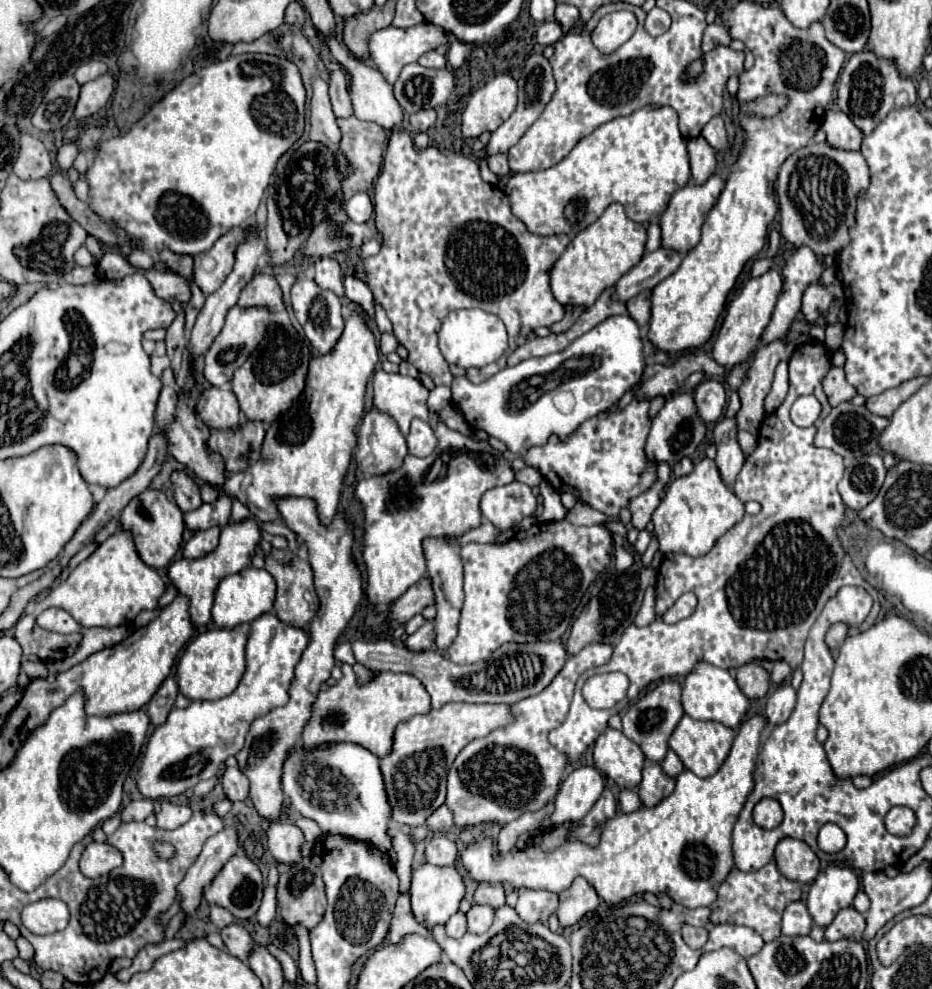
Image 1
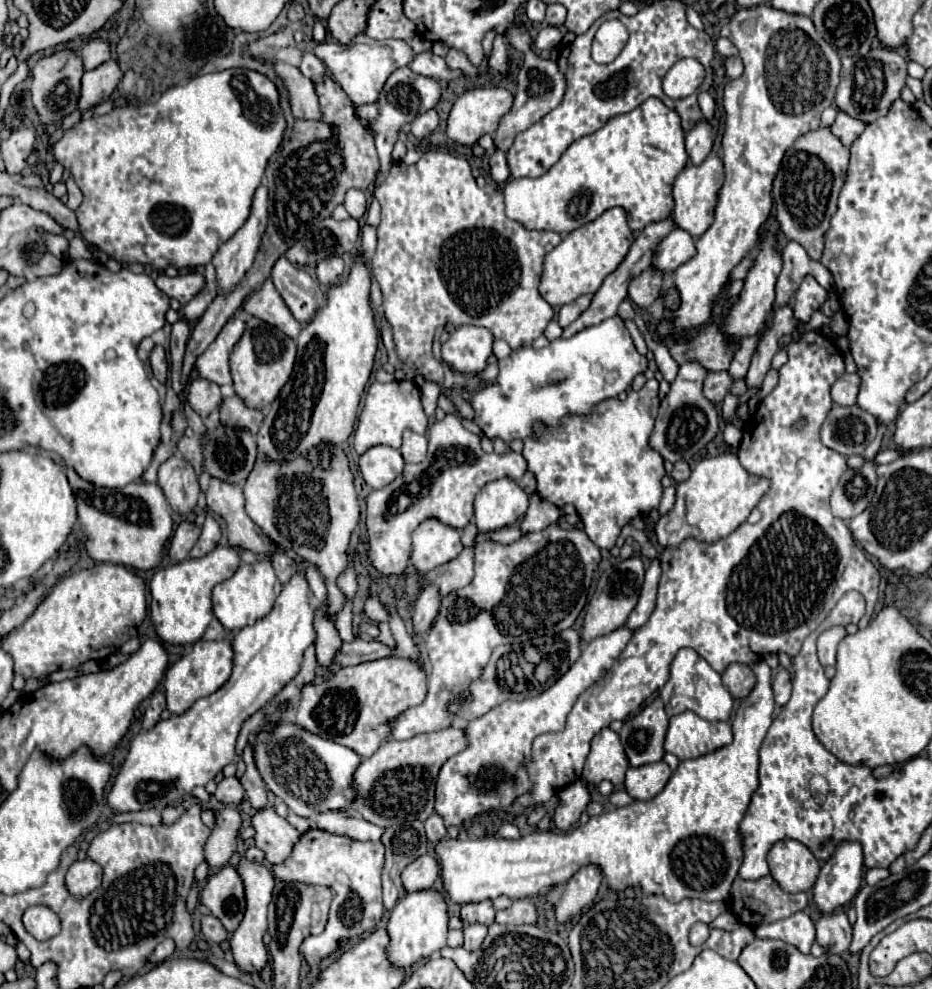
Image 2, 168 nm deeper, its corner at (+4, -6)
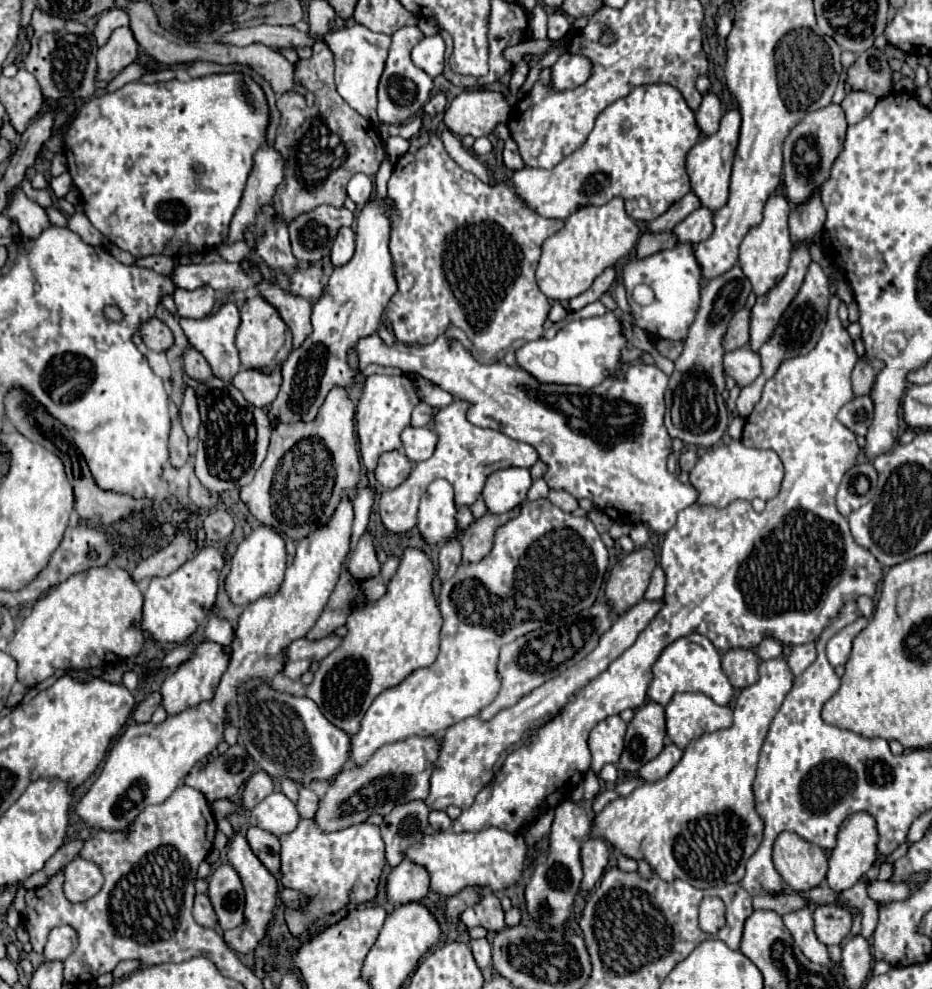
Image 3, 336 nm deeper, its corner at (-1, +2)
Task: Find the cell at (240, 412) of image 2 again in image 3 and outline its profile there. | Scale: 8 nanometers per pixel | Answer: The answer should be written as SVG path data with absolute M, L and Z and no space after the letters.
M240 369L232 381L232 385L244 395L244 399L260 409L272 405L274 397L278 395L280 383L282 383L280 371L274 375L264 375L252 369Z

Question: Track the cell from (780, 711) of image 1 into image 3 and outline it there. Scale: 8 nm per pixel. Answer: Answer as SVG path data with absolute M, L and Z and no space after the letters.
M806 643L806 645L796 645L792 647L792 653L788 657L788 667L792 671L794 677L798 677L816 657L816 649L814 643Z

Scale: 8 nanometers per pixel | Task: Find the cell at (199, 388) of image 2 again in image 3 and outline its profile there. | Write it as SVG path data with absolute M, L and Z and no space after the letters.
M188 349L184 353L184 371L188 373L190 379L194 379L198 383L206 383L208 379L214 377L210 365L206 363L206 359L198 351L194 351L194 349Z

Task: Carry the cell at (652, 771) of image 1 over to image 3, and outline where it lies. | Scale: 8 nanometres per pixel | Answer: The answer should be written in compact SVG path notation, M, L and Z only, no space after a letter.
M668 745L668 747L664 747L664 751L658 757L654 757L646 765L642 765L636 773L624 771L624 777L630 779L630 777L638 775L638 777L642 777L644 781L650 781L650 783L660 781L662 777L666 777L674 769L674 765L680 761L680 757L682 757L682 751L676 745Z

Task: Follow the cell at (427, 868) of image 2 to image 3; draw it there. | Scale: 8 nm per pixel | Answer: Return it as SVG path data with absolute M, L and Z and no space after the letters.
M404 859L388 875L388 901L392 905L402 905L406 901L420 901L430 891L428 869Z

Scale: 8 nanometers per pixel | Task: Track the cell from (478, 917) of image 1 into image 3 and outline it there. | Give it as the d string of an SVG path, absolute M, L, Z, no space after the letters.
M484 937L482 939L470 939L470 949L472 949L472 955L474 955L480 969L490 965L490 943Z

